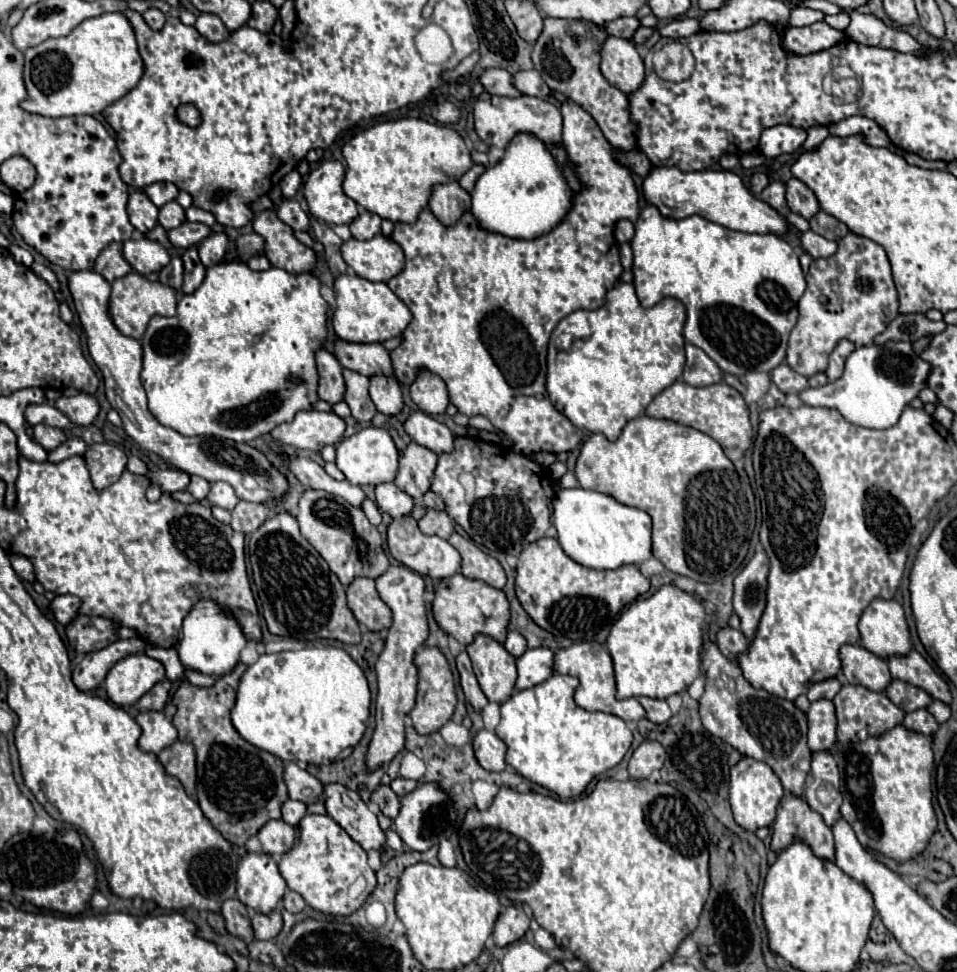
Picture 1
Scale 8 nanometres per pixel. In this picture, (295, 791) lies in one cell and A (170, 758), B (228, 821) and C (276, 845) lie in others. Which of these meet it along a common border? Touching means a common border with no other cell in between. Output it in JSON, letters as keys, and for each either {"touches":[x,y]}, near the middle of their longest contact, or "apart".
{"A":"apart","B":{"touches":[284,781]},"C":"apart"}

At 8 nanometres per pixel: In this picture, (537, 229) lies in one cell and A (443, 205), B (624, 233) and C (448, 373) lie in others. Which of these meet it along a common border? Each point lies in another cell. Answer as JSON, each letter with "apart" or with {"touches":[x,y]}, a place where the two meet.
{"A":{"touches":[470,201]},"B":"apart","C":{"touches":[518,237]}}

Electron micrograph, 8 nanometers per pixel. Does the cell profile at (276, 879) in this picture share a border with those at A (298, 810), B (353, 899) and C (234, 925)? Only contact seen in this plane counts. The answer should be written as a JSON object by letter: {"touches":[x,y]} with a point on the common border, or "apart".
{"A":"apart","B":{"touches":[281,874]},"C":{"touches":[243,904]}}

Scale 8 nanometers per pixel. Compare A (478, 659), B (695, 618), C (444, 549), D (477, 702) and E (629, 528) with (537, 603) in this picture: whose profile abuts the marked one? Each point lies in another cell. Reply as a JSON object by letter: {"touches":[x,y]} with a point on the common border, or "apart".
{"A":"apart","B":{"touches":[618,616]},"C":"apart","D":"apart","E":{"touches":[586,565]}}

